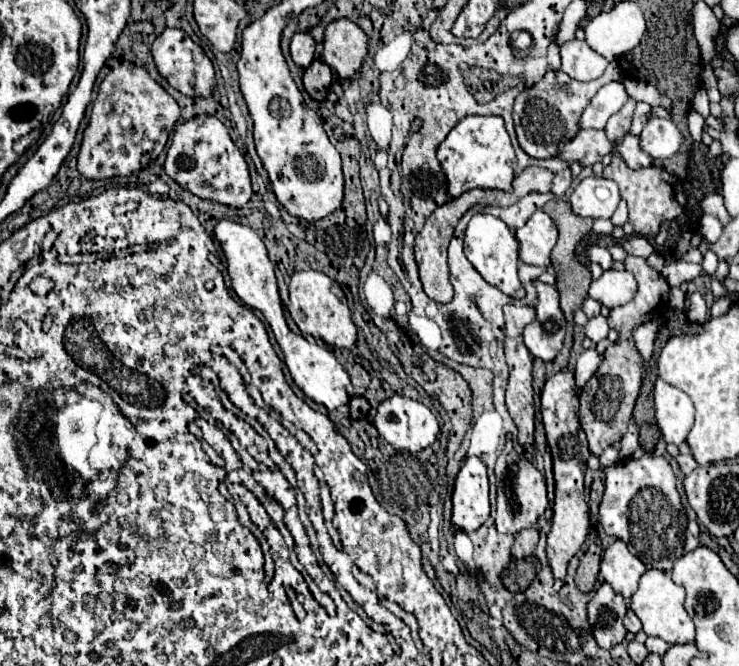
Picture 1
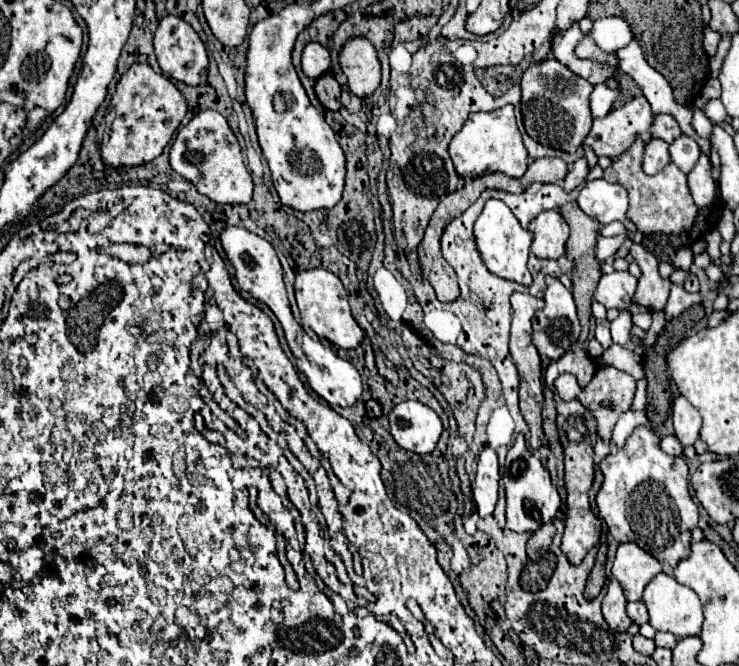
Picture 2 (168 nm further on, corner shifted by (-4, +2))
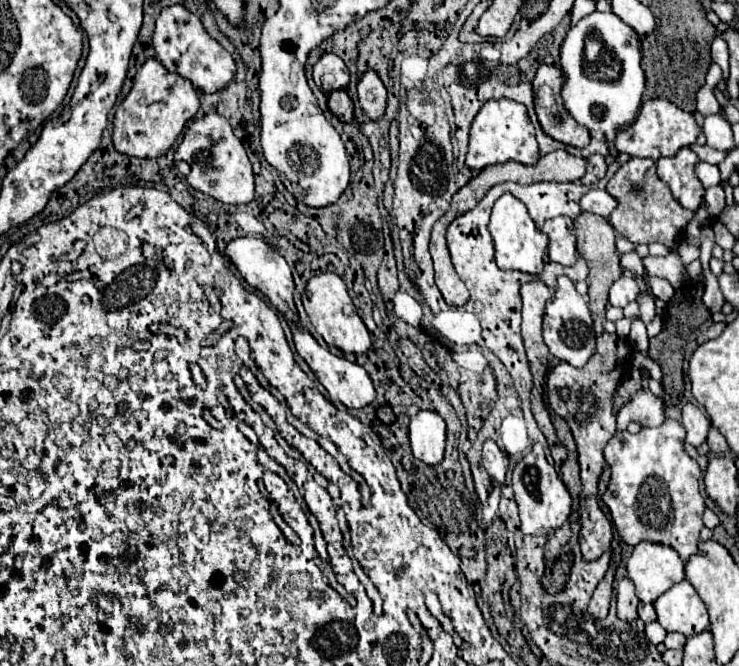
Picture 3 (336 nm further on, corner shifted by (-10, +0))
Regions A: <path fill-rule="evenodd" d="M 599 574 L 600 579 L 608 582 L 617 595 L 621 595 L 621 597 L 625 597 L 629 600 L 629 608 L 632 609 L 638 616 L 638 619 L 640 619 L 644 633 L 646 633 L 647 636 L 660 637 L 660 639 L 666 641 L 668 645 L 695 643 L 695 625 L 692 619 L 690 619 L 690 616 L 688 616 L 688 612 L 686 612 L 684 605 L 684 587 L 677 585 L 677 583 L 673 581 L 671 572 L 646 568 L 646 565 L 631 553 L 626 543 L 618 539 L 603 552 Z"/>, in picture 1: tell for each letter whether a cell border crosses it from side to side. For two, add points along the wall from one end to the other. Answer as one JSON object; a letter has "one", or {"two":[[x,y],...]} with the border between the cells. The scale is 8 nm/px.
{"A":{"two":[[647,568],[639,577],[637,588],[628,599]]}}

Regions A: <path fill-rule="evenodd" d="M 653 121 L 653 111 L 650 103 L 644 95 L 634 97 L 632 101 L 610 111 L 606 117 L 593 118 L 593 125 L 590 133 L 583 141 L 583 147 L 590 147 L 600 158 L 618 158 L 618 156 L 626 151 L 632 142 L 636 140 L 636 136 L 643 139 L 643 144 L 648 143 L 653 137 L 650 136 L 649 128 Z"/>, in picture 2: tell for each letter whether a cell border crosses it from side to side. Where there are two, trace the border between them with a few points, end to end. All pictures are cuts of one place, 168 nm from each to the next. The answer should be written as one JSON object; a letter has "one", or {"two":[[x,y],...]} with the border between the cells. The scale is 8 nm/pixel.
{"A":"one"}

